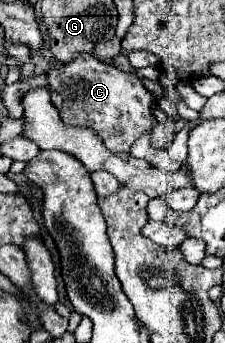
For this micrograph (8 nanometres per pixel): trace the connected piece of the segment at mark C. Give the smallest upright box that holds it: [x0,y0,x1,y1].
[47,54,155,152]

